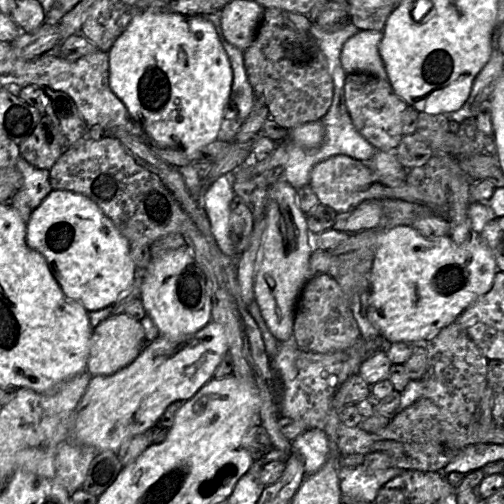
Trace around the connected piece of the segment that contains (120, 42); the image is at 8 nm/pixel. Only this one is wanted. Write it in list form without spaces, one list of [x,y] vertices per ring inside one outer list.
[[[145,10],[136,15],[124,32],[115,40],[108,51],[109,55],[109,85],[114,94],[126,106],[129,115],[139,123],[144,131],[144,137],[152,152],[169,165],[179,169],[193,197],[200,198],[203,194],[202,180],[199,178],[192,163],[201,157],[201,150],[218,139],[221,128],[224,109],[231,99],[231,88],[233,82],[233,71],[228,55],[223,48],[218,32],[214,24],[203,15],[183,15],[172,12],[161,12],[156,10]]]

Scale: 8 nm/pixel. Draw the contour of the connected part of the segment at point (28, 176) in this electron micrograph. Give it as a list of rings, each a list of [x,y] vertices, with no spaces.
[[[21,155],[16,167],[23,176],[22,189],[28,195],[30,207],[35,210],[52,191],[50,170],[31,165]]]

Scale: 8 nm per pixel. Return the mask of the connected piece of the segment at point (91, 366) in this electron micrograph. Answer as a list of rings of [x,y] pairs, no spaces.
[[[125,313],[111,316],[93,330],[86,370],[91,376],[112,375],[132,363],[145,345],[145,332],[140,321]]]

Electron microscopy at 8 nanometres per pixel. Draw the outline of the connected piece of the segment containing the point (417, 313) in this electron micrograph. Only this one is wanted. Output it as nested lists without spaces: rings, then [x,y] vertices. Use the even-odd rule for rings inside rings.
[[[411,226],[387,227],[377,237],[377,249],[369,272],[367,318],[388,344],[425,343],[486,294],[498,271],[491,251],[472,228],[471,239],[456,244],[450,236],[426,238]]]

